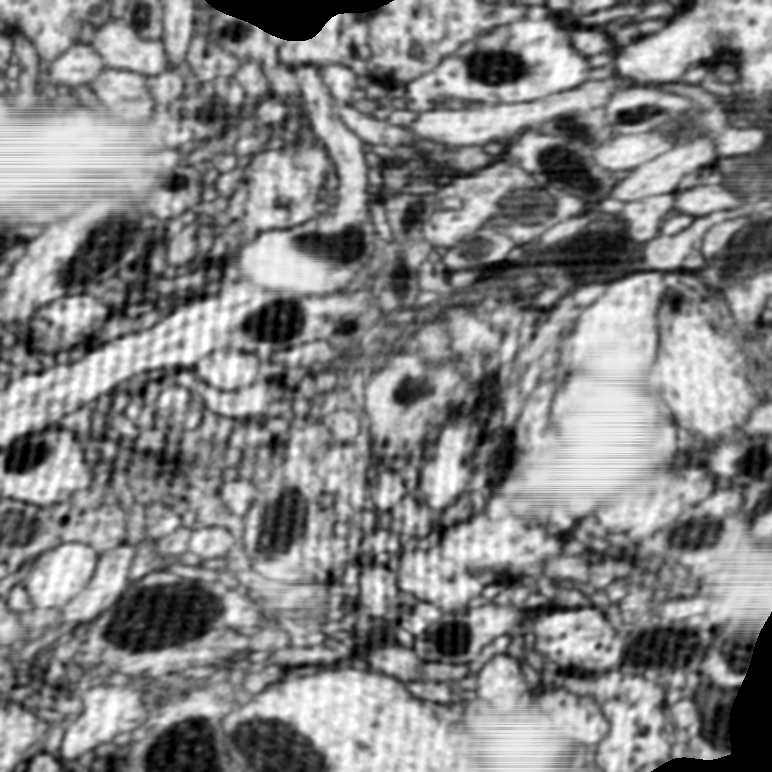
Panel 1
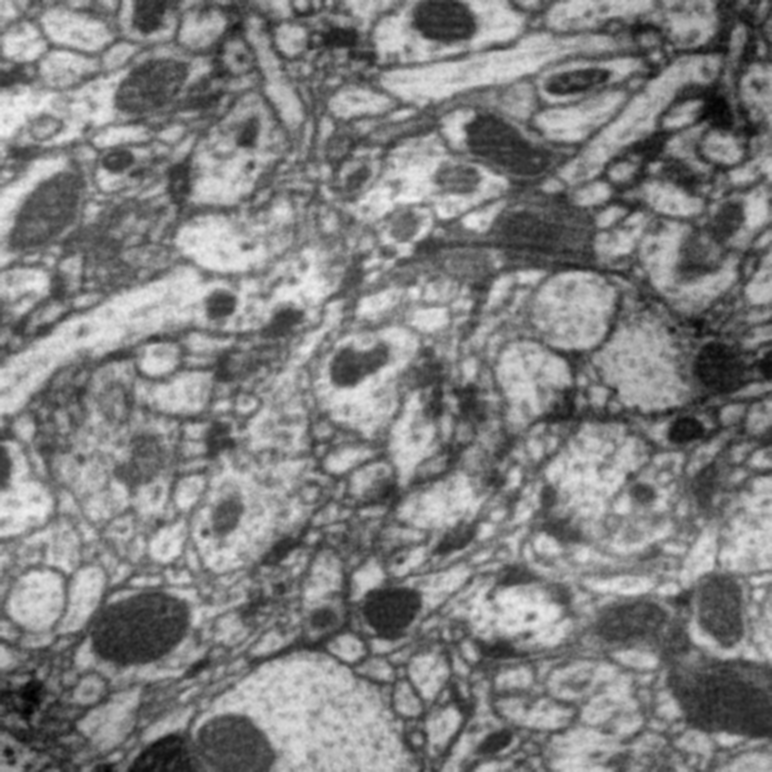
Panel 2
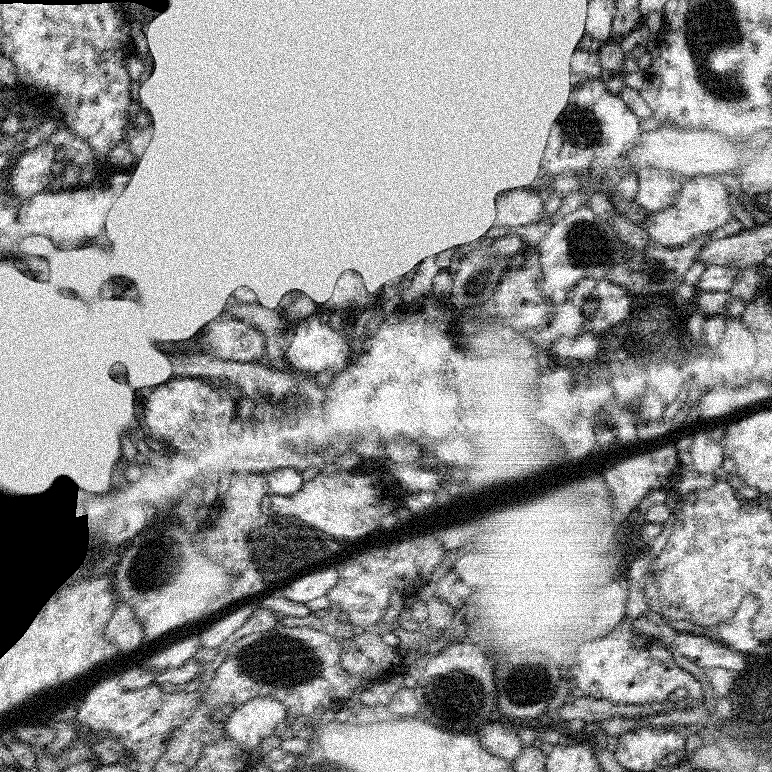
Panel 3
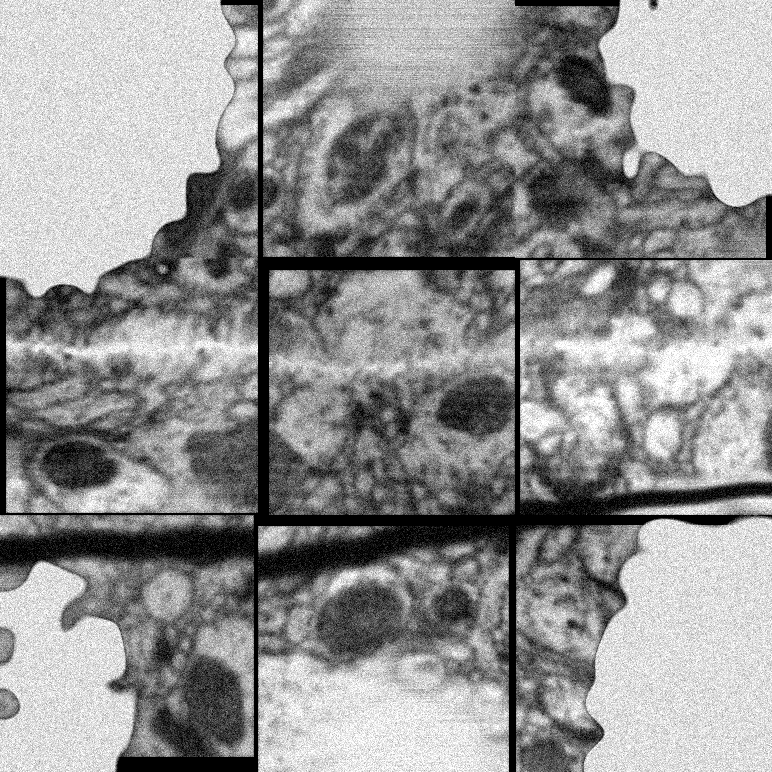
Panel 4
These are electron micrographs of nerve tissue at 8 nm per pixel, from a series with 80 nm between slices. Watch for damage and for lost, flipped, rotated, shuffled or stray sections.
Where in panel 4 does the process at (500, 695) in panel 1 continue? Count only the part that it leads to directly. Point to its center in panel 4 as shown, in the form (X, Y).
(496, 707)

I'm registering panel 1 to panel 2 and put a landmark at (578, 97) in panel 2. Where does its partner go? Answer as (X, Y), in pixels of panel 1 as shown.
(649, 129)

